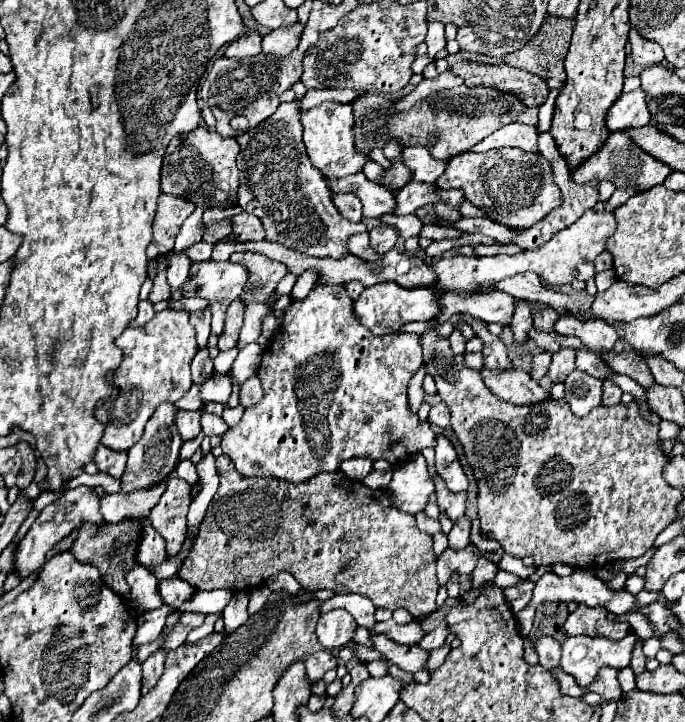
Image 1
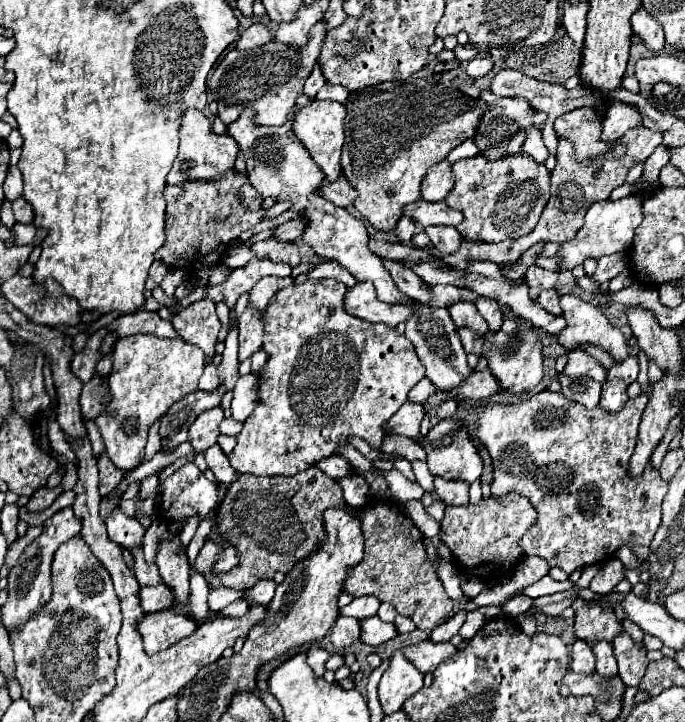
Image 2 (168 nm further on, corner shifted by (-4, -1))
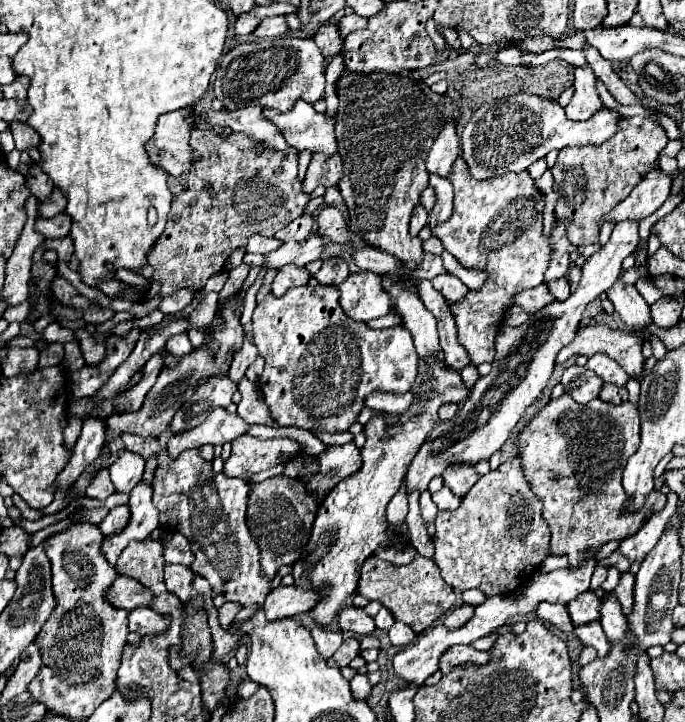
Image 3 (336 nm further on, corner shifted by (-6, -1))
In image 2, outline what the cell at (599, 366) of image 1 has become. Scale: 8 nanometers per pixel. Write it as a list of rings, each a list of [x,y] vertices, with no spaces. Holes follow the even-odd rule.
[[[630,354],[624,362],[616,364],[614,368],[610,368],[606,372],[606,380],[612,380],[612,378],[622,378],[626,384],[632,384],[638,376],[638,358],[636,354]]]

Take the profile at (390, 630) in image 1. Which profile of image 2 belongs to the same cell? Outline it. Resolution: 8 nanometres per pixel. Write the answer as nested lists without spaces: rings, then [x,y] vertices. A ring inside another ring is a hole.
[[[370,616],[368,620],[360,620],[362,626],[362,642],[378,646],[388,640],[394,640],[398,636],[398,630],[394,624],[382,622],[378,616]]]

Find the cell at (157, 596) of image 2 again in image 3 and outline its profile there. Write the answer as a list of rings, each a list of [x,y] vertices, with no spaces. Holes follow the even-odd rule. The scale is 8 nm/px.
[[[118,576],[114,580],[114,584],[108,588],[106,600],[114,608],[134,610],[136,606],[148,606],[150,604],[150,592],[146,592],[146,588],[142,588],[142,584],[138,584],[136,580],[126,578],[126,576]]]

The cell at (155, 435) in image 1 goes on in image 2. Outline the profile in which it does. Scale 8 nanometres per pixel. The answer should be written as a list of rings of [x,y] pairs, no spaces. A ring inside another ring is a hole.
[[[196,390],[192,396],[186,396],[172,404],[172,408],[160,418],[160,438],[162,438],[162,450],[174,450],[180,442],[188,440],[188,428],[192,420],[202,412],[216,408],[224,396],[224,390],[206,392]]]

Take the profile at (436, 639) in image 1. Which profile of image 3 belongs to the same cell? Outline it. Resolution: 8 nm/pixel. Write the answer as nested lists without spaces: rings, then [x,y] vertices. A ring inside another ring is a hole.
[[[462,604],[460,608],[456,608],[452,614],[448,614],[444,618],[444,626],[450,626],[450,628],[458,628],[462,624],[466,624],[470,620],[470,616],[474,616],[474,606],[470,604]]]

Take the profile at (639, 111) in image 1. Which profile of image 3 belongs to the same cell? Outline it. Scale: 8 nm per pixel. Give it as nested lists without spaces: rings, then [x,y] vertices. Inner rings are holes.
[[[514,94],[508,98],[498,98],[494,102],[482,104],[470,118],[470,122],[464,126],[462,132],[462,160],[468,164],[472,178],[486,180],[494,176],[502,176],[504,172],[524,172],[530,164],[534,164],[540,158],[546,158],[550,150],[562,150],[568,146],[582,146],[582,144],[602,144],[618,130],[618,112],[602,108],[594,116],[590,116],[584,122],[574,122],[566,116],[564,108],[554,102],[540,98],[536,94]]]

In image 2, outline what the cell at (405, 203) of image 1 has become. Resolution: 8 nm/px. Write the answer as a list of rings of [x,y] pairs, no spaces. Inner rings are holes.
[[[444,160],[444,164],[438,164],[422,182],[422,200],[438,202],[448,196],[452,190],[452,170],[450,164]]]

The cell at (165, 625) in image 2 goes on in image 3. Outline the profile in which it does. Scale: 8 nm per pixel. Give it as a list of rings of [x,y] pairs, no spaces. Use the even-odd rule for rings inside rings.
[[[138,606],[128,612],[128,628],[130,632],[136,632],[140,636],[144,634],[158,634],[164,632],[168,626],[168,618],[158,616],[156,612],[150,612],[148,606]]]

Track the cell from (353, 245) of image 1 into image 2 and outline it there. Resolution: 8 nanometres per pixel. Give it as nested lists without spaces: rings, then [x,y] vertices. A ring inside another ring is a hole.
[[[382,258],[382,264],[390,272],[390,276],[396,282],[400,292],[404,292],[408,298],[412,298],[420,304],[428,304],[428,292],[424,292],[424,288],[420,288],[422,280],[408,266],[404,266],[400,260],[388,260],[388,258]]]

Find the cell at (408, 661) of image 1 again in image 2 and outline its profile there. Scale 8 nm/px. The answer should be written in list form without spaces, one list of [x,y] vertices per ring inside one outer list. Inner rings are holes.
[[[430,640],[426,642],[418,642],[406,648],[400,648],[404,652],[404,656],[420,670],[420,672],[434,672],[436,666],[446,660],[448,656],[452,656],[456,652],[456,646],[452,646],[450,642],[444,644],[432,644]]]

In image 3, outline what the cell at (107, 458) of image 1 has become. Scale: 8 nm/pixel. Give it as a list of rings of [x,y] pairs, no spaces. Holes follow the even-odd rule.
[[[104,468],[104,470],[100,470],[100,472],[92,478],[92,482],[90,482],[90,486],[86,488],[84,496],[88,496],[88,498],[98,498],[98,500],[104,502],[110,494],[114,494],[114,486],[110,484],[108,470]]]

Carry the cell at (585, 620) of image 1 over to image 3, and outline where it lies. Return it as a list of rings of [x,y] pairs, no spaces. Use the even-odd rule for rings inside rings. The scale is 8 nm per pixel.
[[[592,590],[578,596],[578,600],[572,600],[566,608],[574,626],[582,626],[582,624],[598,620],[598,604],[600,604],[600,598]]]

